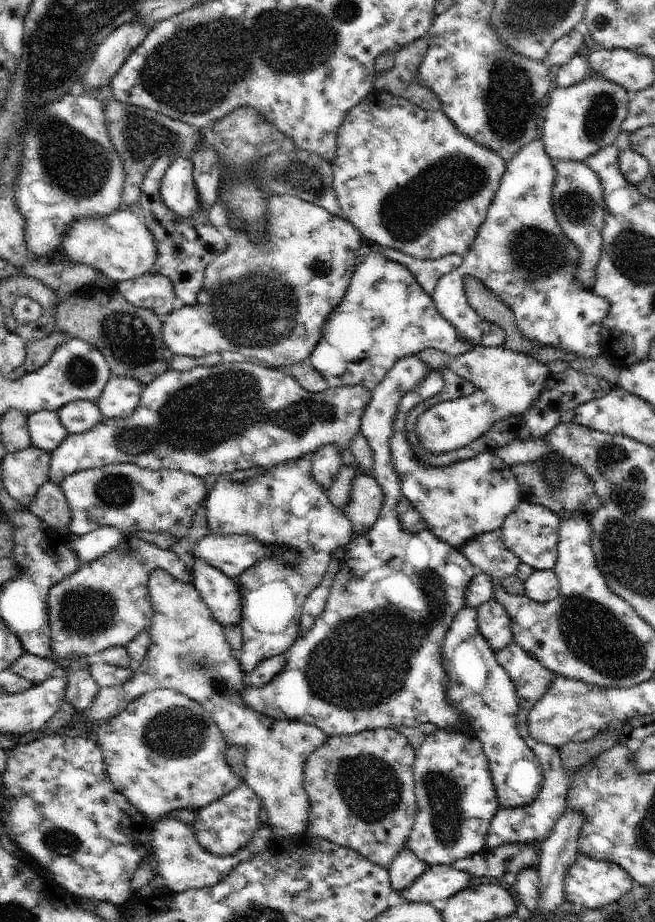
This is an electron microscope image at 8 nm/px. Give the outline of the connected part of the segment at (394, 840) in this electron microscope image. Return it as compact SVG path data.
M396 729L330 737L304 766L303 788L310 804L305 834L350 848L389 870L415 824L415 754L406 736Z

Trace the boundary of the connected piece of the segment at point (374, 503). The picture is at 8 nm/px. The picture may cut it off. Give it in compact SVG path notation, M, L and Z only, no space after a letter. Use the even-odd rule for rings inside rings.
M358 472L352 480L349 504L341 512L350 520L353 535L350 542L367 534L378 519L384 496L377 481Z

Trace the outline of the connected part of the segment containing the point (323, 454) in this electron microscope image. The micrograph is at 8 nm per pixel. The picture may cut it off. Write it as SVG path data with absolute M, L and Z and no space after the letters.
M335 445L324 446L319 449L311 460L310 475L314 481L326 492L334 483L338 472L344 463L341 460L342 449Z

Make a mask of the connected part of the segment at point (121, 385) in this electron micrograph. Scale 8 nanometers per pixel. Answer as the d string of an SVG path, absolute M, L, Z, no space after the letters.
M110 377L96 402L103 419L126 419L139 406L145 385L133 377Z

